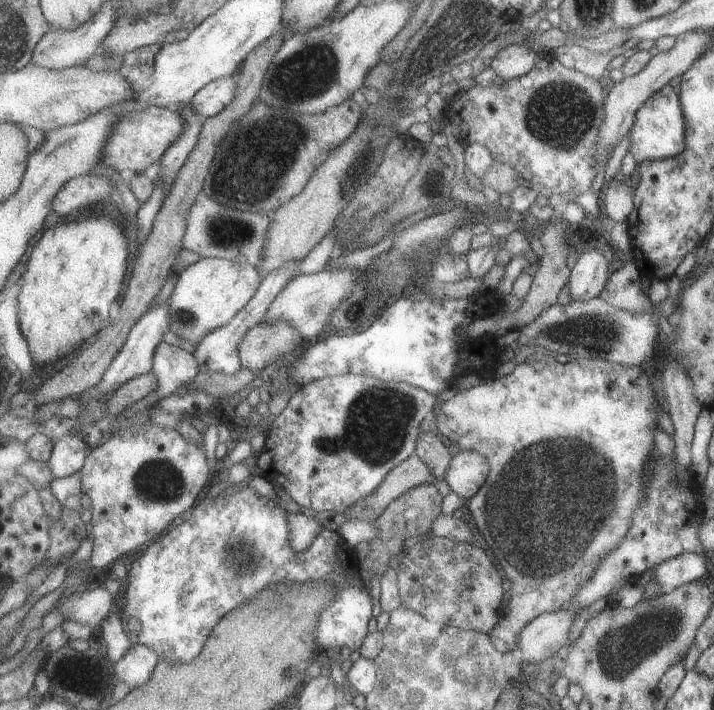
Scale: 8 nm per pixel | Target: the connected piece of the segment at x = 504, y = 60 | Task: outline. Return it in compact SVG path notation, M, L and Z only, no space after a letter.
M517 41L513 45L500 50L491 66L504 79L510 81L533 71L539 58L539 52L530 48L528 44Z

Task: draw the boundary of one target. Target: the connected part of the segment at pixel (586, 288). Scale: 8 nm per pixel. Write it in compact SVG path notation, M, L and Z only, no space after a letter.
M598 250L581 252L568 284L570 298L574 301L586 301L598 297L610 278L608 263Z

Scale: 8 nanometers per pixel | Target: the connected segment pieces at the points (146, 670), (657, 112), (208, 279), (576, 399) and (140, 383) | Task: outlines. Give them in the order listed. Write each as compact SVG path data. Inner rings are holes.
M139 642L116 664L116 678L120 682L126 682L132 691L138 690L152 680L160 662L161 658L156 650Z
M667 83L664 88L654 92L638 110L630 132L628 151L638 164L646 162L646 160L664 160L680 156L680 152L686 148L684 132L686 132L686 120L682 113L680 96Z
M202 258L180 273L172 298L171 330L194 346L199 346L208 334L232 323L232 320L261 291L265 277L262 270L249 264L245 259Z
M543 355L538 360L518 365L509 375L487 380L484 384L474 386L470 390L463 390L455 398L440 404L435 409L439 434L443 438L449 439L451 443L456 442L461 449L479 451L484 454L492 466L492 472L490 472L485 487L481 492L478 492L474 499L469 500L468 504L479 530L491 547L492 554L513 584L514 604L509 609L507 618L494 628L491 634L491 637L494 638L494 644L502 650L502 653L517 653L518 640L521 637L522 628L525 628L526 624L533 623L542 614L560 611L566 604L569 604L572 596L578 592L578 586L586 578L590 580L592 572L596 572L602 556L606 556L606 552L614 550L622 542L622 538L628 534L634 510L640 506L640 502L646 494L647 468L656 454L654 430L656 430L656 426L659 426L658 414L663 412L662 408L660 411L656 408L658 405L657 394L652 390L651 374L652 370L644 371L640 366L625 366L601 359L573 358L566 364L560 364L555 356Z
M152 372L124 384L122 388L118 388L118 392L114 392L114 396L110 396L110 412L116 417L122 414L122 410L131 404L144 400L149 394L154 394L160 388L160 380L156 378L158 374Z

